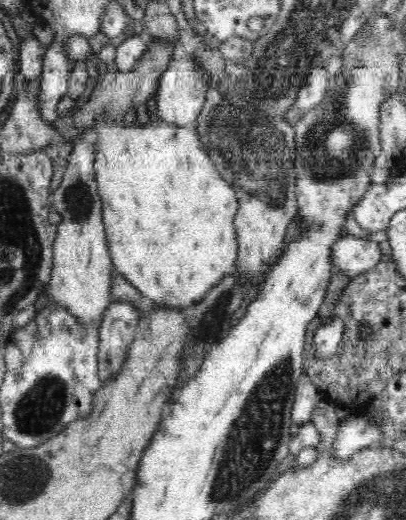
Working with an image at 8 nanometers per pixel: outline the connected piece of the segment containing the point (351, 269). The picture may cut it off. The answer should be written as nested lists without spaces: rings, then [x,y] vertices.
[[[347,234],[333,246],[333,273],[342,272],[353,279],[375,268],[382,256],[375,241]]]

